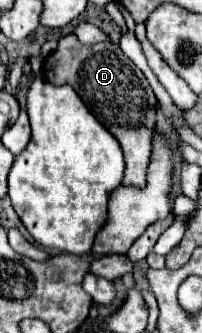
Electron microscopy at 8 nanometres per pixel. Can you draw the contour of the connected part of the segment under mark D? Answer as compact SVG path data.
M73 34L59 38L59 48L43 62L43 76L61 86L69 84L91 110L91 114L119 140L125 156L125 186L145 188L149 160L153 152L153 132L157 124L157 98L143 72L129 60L117 44L85 46Z

